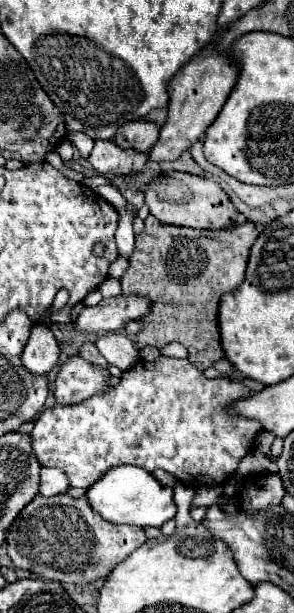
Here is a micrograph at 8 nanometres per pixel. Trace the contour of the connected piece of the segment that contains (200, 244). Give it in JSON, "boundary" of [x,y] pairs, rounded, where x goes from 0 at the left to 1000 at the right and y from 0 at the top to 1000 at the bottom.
{"boundary":[[[520,351],[493,357],[493,374],[459,383],[459,409],[439,419],[439,439],[412,452],[425,481],[493,481],[520,488],[514,514],[486,517],[486,540],[466,543],[466,566],[561,566],[602,556],[636,566],[643,586],[677,605],[765,586],[752,573],[738,504],[772,475],[813,468],[833,455],[847,409],[874,390],[854,361],[765,377],[697,377],[534,364]]]}

